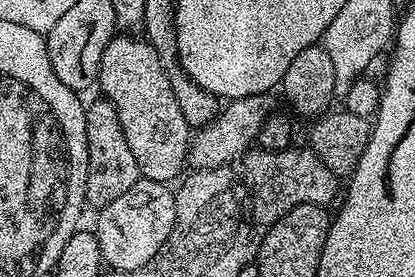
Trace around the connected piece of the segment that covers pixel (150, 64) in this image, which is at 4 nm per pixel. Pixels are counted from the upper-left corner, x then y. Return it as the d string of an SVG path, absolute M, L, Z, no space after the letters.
M114 35L103 51L96 84L101 85L100 96L110 101L115 107L115 115L119 115L119 127L127 139L127 147L131 147L131 152L135 155L135 163L139 163L142 178L147 181L176 182L187 169L191 127L183 119L183 111L179 111L175 91L171 91L167 71L163 71L163 63L159 55L155 55L155 47L151 47L148 41L137 35Z

